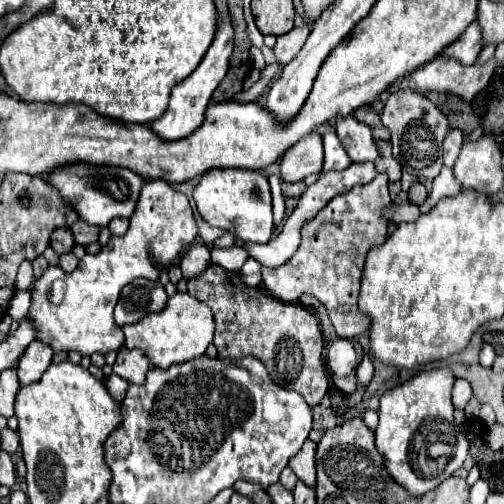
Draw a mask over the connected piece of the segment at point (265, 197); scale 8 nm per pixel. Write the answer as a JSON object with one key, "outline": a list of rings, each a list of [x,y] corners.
{"outline":[[[240,168],[208,170],[194,188],[194,200],[202,218],[214,228],[232,232],[244,242],[266,244],[272,238],[272,196],[268,178],[262,172]]]}

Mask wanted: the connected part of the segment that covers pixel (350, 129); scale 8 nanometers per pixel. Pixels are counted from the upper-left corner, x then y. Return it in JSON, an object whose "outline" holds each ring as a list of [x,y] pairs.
{"outline":[[[354,116],[338,118],[336,134],[352,162],[374,162],[378,158],[370,128],[358,122]]]}

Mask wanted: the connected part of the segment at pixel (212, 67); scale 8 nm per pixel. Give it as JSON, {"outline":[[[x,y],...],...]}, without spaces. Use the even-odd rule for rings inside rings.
{"outline":[[[218,14],[218,22],[216,22],[216,36],[208,48],[208,52],[204,54],[202,62],[198,64],[198,68],[186,78],[182,80],[170,94],[170,102],[168,108],[164,112],[164,116],[160,116],[158,120],[154,120],[150,124],[150,128],[164,140],[180,140],[188,134],[192,134],[204,120],[204,110],[212,98],[212,92],[218,88],[218,84],[222,82],[222,78],[228,72],[228,58],[232,54],[232,46],[234,46],[234,30],[232,30],[232,20],[230,14],[220,16]]]}

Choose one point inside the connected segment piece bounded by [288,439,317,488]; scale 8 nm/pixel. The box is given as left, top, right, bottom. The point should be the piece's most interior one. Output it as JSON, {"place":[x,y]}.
{"place":[303,464]}

